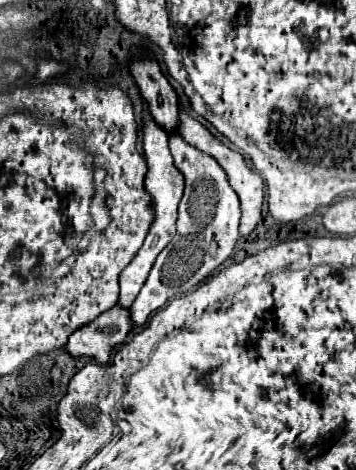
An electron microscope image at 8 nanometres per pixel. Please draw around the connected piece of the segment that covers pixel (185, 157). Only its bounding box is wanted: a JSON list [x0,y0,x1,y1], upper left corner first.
[129,134,239,328]

